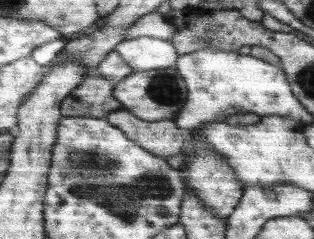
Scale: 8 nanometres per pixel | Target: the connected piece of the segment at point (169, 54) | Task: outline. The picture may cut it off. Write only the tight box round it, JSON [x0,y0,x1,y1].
[115,36,179,71]

